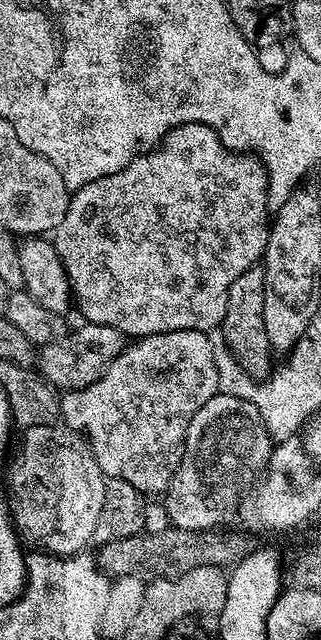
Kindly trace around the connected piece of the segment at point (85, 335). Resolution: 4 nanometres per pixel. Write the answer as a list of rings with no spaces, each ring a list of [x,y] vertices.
[[[80,323],[80,328],[64,331],[58,340],[42,345],[37,352],[37,372],[52,388],[72,392],[97,382],[105,370],[121,355],[125,337],[113,326]]]

